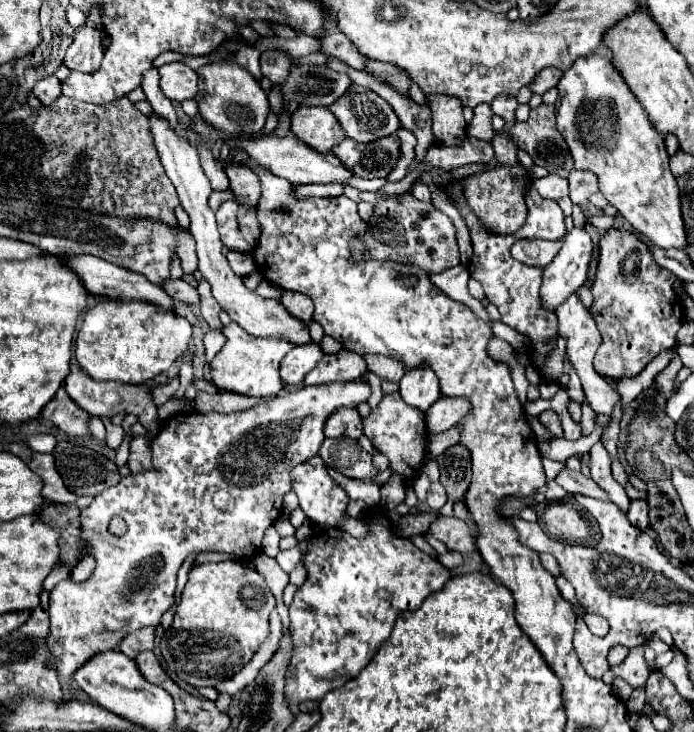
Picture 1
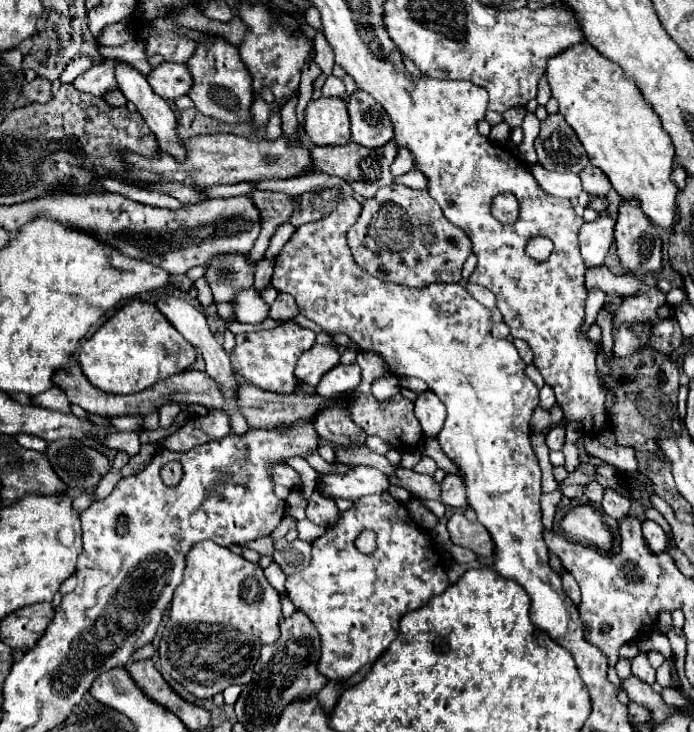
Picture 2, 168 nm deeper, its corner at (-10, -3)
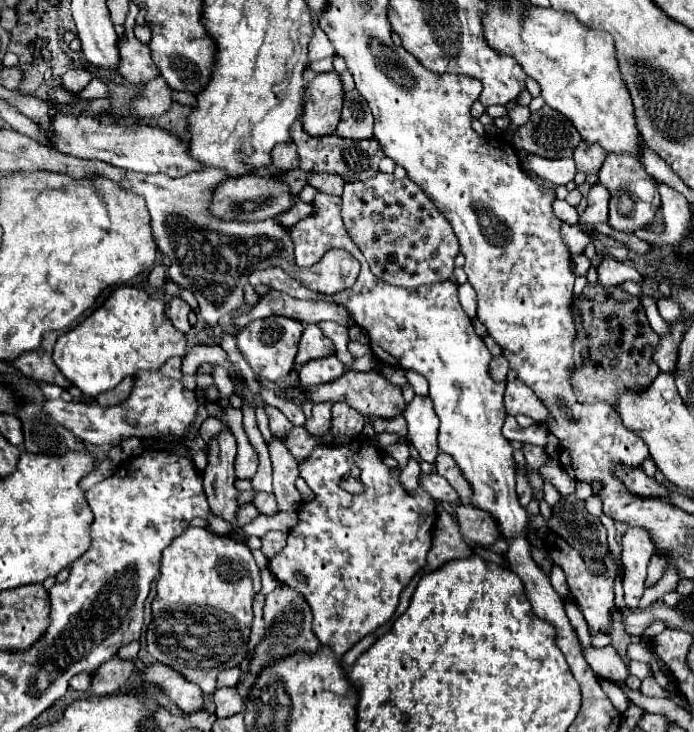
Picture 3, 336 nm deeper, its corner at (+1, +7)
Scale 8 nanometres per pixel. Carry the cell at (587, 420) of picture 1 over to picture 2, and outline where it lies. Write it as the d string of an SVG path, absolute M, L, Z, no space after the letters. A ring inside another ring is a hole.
M580 464L574 472L570 473L568 477L559 484L557 490L561 490L572 484L588 485L595 479L595 474L595 466L592 466L591 464Z

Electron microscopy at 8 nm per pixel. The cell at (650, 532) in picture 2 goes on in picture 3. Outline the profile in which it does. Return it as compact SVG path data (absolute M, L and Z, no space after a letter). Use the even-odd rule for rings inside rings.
M629 526L623 542L621 542L621 562L625 566L623 590L627 608L639 608L639 600L643 596L643 582L647 578L647 564L653 556L653 542L649 542L649 534L641 530L641 526Z

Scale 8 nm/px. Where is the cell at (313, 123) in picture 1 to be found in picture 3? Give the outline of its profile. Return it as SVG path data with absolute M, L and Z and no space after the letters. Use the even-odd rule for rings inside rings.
M337 72L317 74L309 86L303 106L303 130L315 138L335 134L335 128L341 120L343 106L343 88Z

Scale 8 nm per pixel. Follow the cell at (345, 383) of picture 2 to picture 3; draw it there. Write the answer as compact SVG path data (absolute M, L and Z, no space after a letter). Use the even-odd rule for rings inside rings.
M335 355L313 360L299 368L299 380L303 386L315 386L325 384L338 377L346 371L344 364Z

